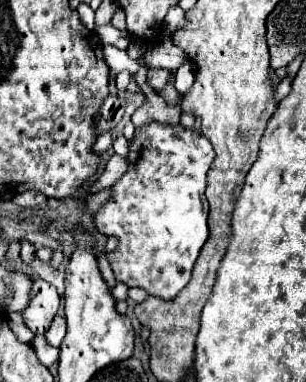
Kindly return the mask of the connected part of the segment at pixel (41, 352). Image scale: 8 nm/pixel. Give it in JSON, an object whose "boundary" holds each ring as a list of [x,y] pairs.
{"boundary":[[[36,335],[32,346],[34,346],[34,350],[36,350],[36,356],[38,356],[40,364],[44,364],[44,366],[54,366],[54,364],[58,362],[58,348],[48,346],[44,335]]]}

